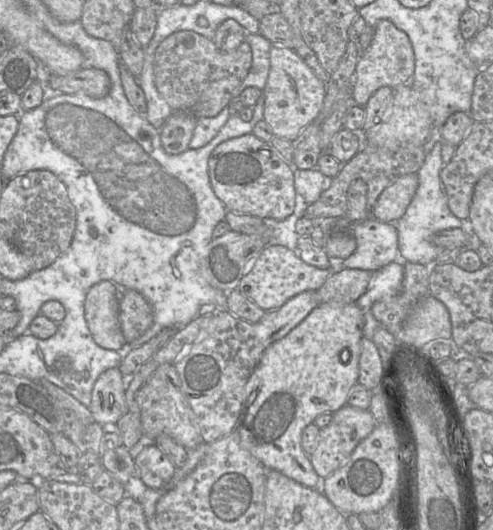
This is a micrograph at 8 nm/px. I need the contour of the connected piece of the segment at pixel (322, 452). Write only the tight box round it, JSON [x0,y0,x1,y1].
[309,404,376,478]

